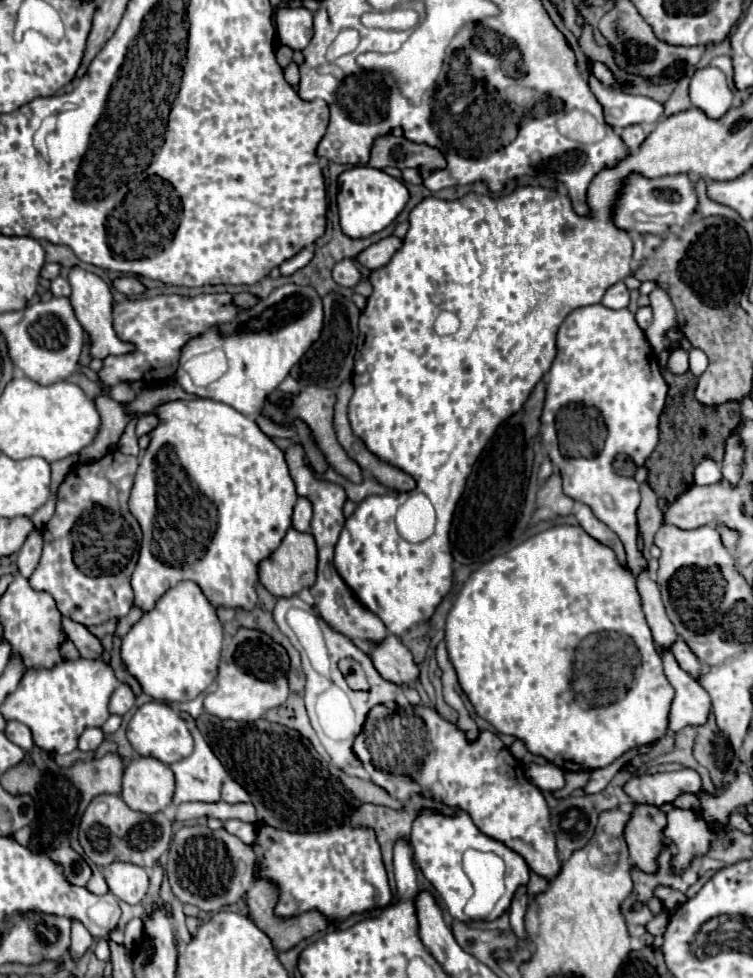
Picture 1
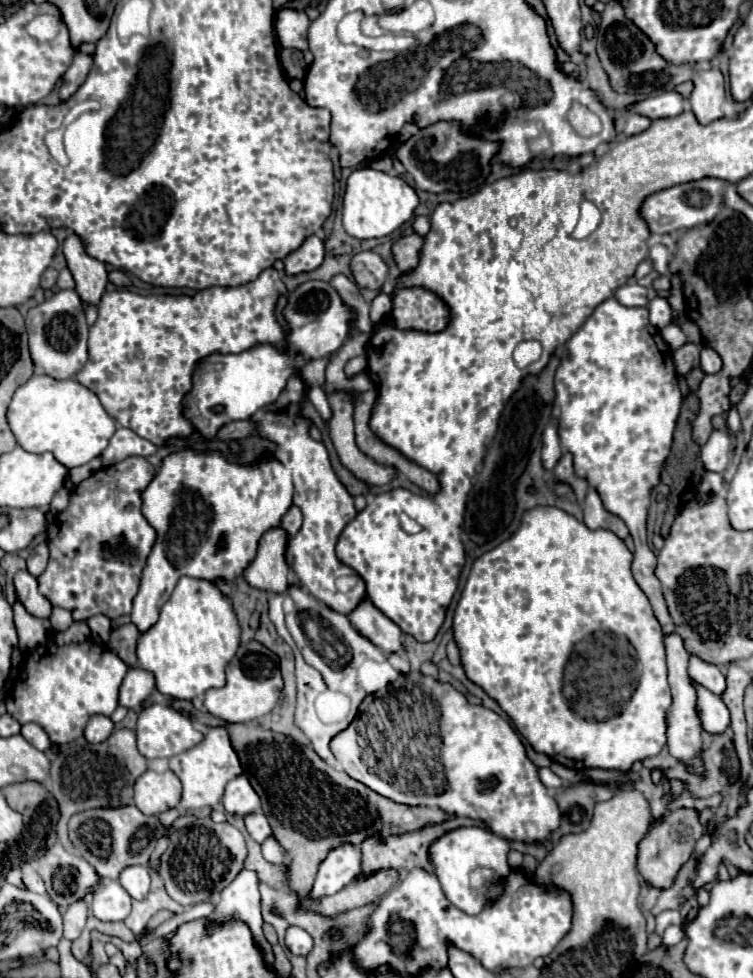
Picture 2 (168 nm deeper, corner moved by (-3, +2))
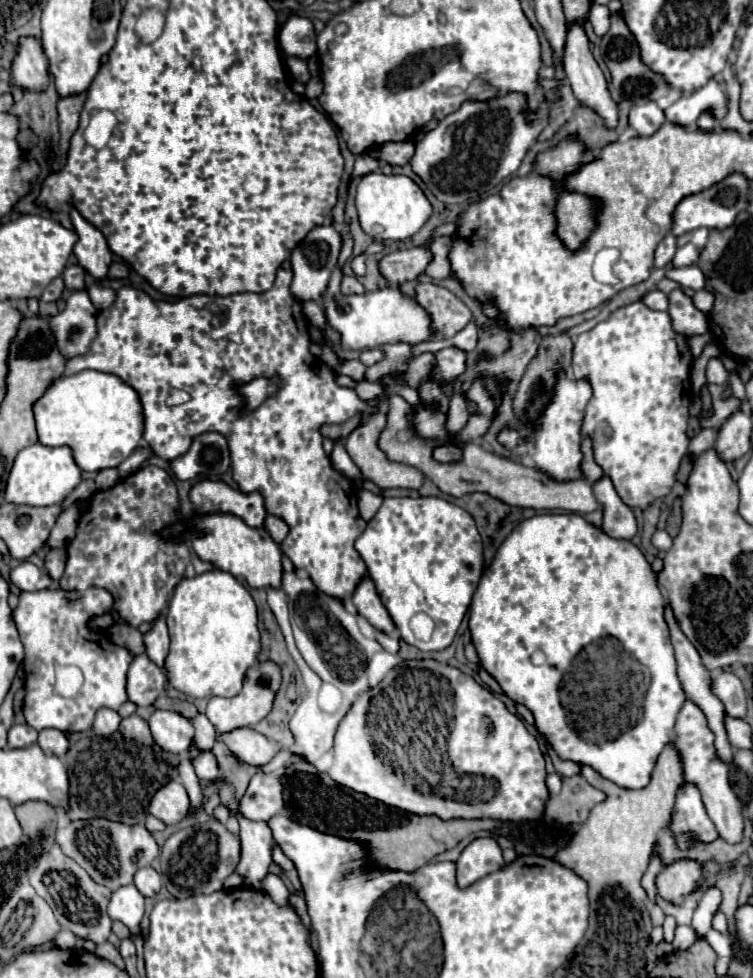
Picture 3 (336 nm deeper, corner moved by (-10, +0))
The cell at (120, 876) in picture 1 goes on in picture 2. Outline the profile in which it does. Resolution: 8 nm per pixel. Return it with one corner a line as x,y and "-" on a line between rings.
127,866
119,876
121,886
129,892
131,898
143,900
149,894
149,872
145,866

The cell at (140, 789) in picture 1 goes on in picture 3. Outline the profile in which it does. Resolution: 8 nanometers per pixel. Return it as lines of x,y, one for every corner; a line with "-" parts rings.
172,780
152,796
148,812
166,824
178,824
180,820
186,818
188,808
190,800
186,788
180,782

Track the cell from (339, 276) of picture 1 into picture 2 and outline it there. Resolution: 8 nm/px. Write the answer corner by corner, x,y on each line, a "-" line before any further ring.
359,252
357,256
353,256
351,270
359,286
379,290
385,284
389,266
385,258
379,256
377,252

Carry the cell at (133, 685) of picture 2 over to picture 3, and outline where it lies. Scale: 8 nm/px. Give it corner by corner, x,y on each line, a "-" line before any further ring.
140,654
132,660
126,684
130,702
134,702
136,706
152,706
164,692
164,684
164,672
152,660
148,660
146,654

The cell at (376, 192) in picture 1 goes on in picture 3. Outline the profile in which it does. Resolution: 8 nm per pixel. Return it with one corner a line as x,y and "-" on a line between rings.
372,172
362,176
356,188
356,210
362,230
374,240
406,240
416,234
432,214
432,206
420,186
408,176

